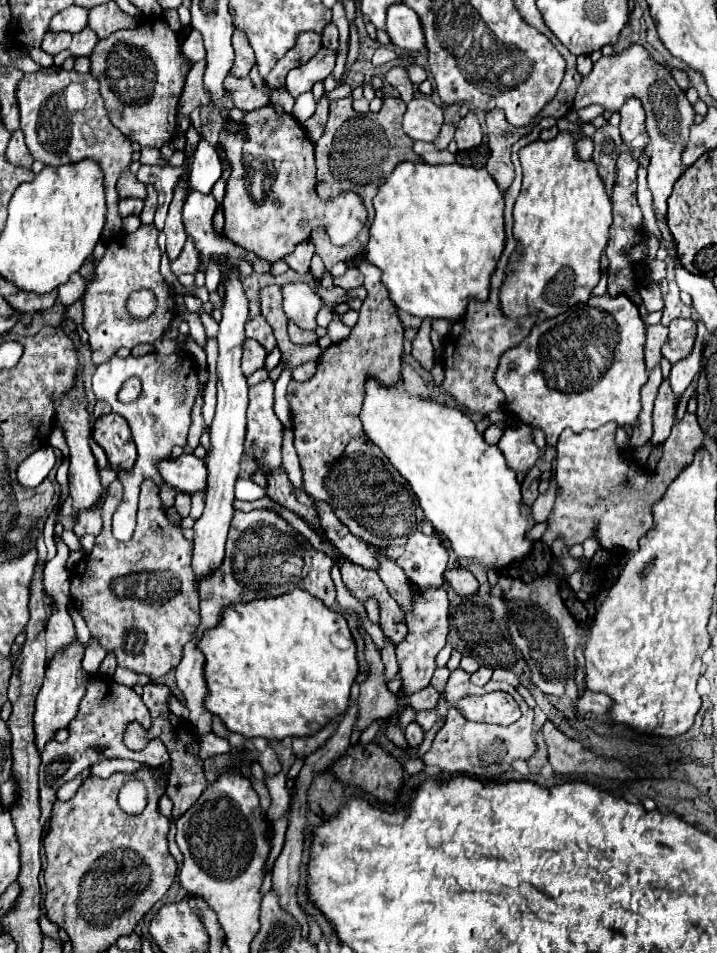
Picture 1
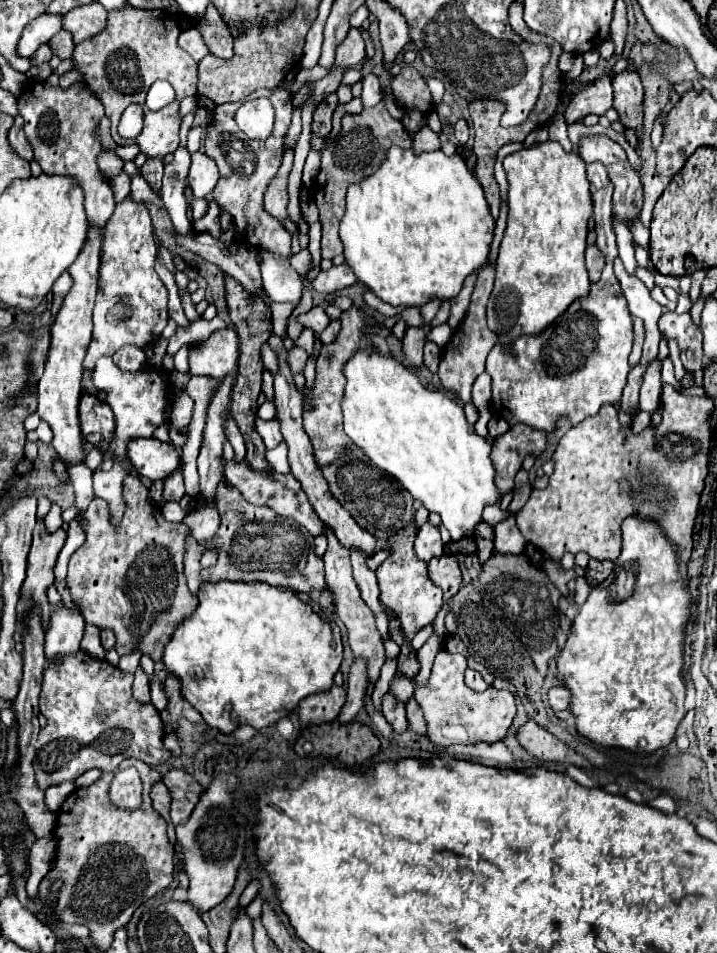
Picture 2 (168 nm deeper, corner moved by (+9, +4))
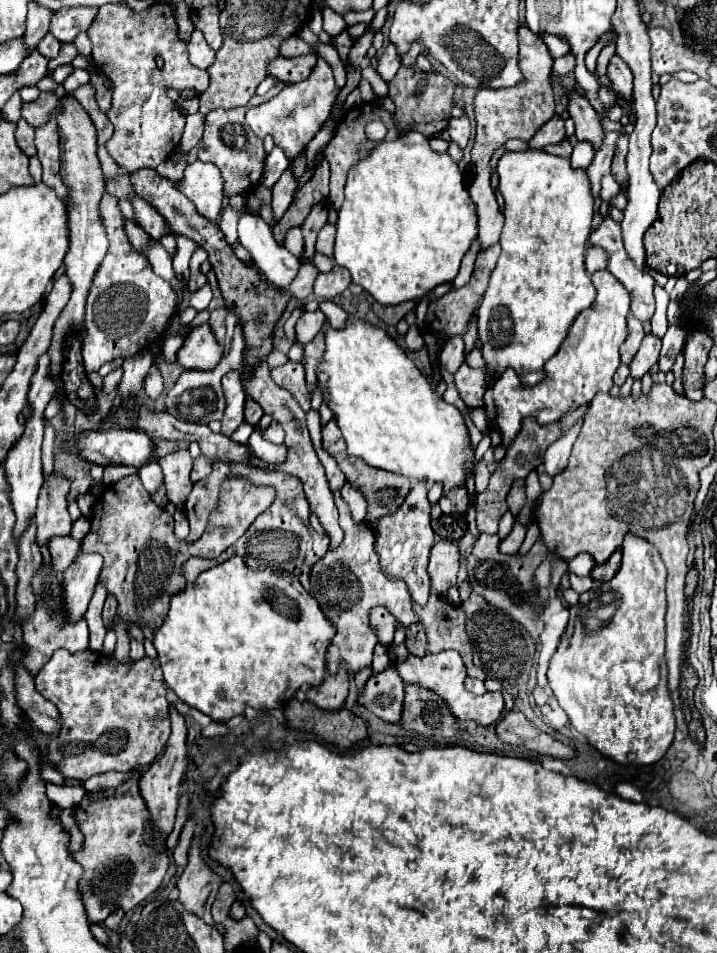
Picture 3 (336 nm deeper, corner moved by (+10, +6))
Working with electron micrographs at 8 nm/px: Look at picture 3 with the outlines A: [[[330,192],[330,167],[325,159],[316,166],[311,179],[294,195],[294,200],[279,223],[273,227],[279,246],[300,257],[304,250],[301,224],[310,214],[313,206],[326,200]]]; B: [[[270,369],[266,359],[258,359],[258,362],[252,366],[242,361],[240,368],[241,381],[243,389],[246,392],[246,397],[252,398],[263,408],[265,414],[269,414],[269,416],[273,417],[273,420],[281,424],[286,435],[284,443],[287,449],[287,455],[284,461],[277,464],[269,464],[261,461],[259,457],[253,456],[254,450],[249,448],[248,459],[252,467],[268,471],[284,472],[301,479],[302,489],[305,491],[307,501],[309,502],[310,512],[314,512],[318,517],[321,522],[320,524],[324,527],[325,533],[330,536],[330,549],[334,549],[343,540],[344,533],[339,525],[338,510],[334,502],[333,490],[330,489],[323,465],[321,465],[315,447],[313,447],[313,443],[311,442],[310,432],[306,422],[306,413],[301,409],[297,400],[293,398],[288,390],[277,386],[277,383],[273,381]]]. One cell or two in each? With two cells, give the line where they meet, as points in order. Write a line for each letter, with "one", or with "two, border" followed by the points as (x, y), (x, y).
A: two, border (300, 226), (293, 226), (285, 234), (284, 246)
B: one

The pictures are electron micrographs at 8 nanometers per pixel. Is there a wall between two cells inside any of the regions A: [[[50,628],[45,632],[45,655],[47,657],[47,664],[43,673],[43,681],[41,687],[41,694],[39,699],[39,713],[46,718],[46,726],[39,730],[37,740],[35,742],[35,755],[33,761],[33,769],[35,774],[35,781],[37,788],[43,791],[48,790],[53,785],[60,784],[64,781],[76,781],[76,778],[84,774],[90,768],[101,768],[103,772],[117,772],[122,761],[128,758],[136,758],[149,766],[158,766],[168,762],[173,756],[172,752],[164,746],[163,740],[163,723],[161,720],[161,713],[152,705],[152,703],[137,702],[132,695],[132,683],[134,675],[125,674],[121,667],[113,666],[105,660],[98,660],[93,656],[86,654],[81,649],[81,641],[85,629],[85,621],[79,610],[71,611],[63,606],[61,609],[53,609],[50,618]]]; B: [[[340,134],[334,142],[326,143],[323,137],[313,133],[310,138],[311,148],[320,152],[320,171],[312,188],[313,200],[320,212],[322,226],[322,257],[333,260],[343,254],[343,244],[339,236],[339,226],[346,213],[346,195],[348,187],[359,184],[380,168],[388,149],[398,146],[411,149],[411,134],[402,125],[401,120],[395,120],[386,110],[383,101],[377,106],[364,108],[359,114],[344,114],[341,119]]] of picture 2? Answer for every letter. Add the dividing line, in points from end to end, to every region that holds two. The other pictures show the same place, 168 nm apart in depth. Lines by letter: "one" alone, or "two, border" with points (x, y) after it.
A: two, border (81, 649), (71, 655), (66, 655), (60, 662), (47, 661)
B: one

